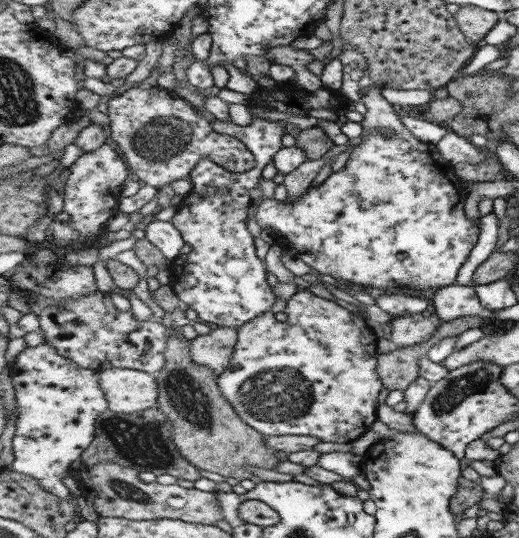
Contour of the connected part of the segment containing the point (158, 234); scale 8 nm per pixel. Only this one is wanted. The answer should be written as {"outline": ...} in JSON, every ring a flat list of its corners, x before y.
{"outline":[[156,220,150,223,146,230,146,237,160,247,171,261,177,259,183,247,187,245,187,240,179,228,169,221]]}

